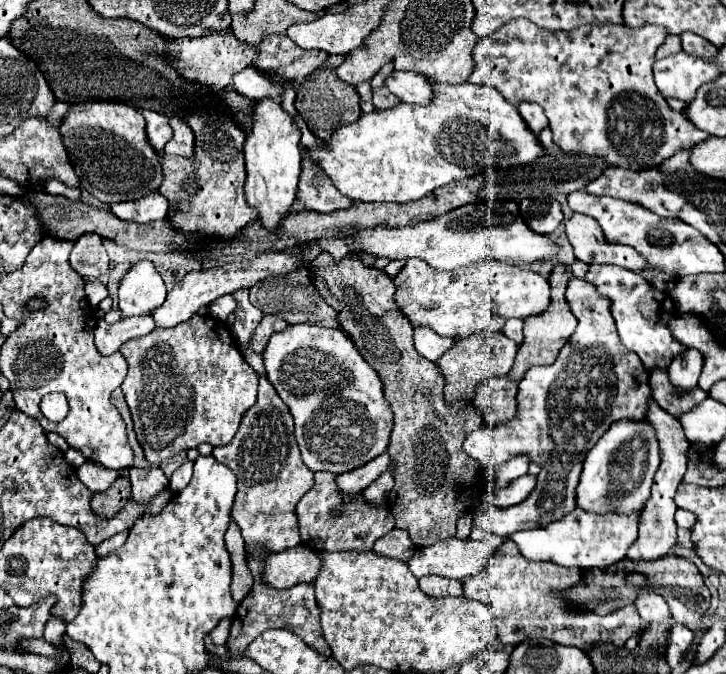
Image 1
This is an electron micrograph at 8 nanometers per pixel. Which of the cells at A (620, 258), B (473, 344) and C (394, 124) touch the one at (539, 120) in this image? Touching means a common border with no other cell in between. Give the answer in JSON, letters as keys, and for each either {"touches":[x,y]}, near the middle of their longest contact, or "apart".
{"A":"apart","B":"apart","C":{"touches":[525,121]}}

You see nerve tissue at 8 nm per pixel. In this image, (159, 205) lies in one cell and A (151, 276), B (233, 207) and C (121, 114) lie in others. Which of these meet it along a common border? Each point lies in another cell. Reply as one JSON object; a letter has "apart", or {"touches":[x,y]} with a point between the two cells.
{"A":"apart","B":{"touches":[168,203]},"C":{"touches":[134,199]}}

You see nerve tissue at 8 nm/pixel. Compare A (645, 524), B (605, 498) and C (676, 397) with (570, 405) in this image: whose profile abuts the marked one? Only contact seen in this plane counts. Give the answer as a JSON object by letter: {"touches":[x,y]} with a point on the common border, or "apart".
{"A":{"touches":[646,407]},"B":{"touches":[593,447]},"C":{"touches":[649,386]}}

